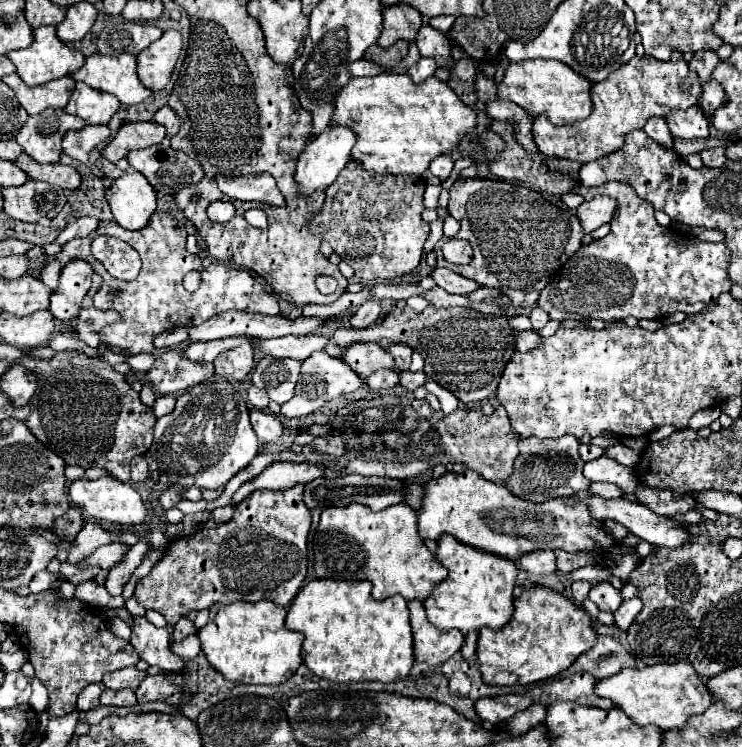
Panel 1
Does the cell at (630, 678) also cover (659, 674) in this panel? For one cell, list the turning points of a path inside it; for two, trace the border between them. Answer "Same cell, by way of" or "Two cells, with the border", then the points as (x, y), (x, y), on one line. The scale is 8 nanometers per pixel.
Same cell, by way of (645, 679)

